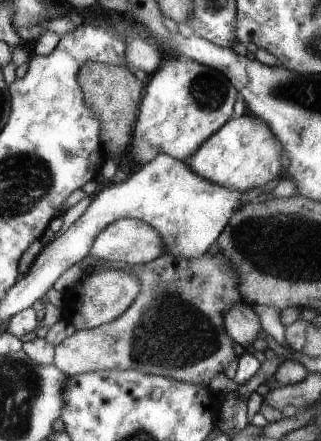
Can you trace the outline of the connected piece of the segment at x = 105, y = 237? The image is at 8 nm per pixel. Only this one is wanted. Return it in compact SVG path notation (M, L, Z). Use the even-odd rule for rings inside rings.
M118 219L94 239L89 254L110 262L138 265L165 254L159 231L140 219Z

